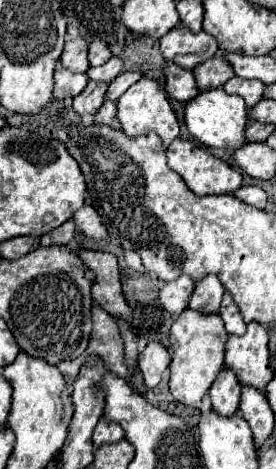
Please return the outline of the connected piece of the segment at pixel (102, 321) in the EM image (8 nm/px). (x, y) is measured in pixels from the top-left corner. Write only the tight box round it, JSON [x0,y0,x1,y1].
[87,303,131,381]

